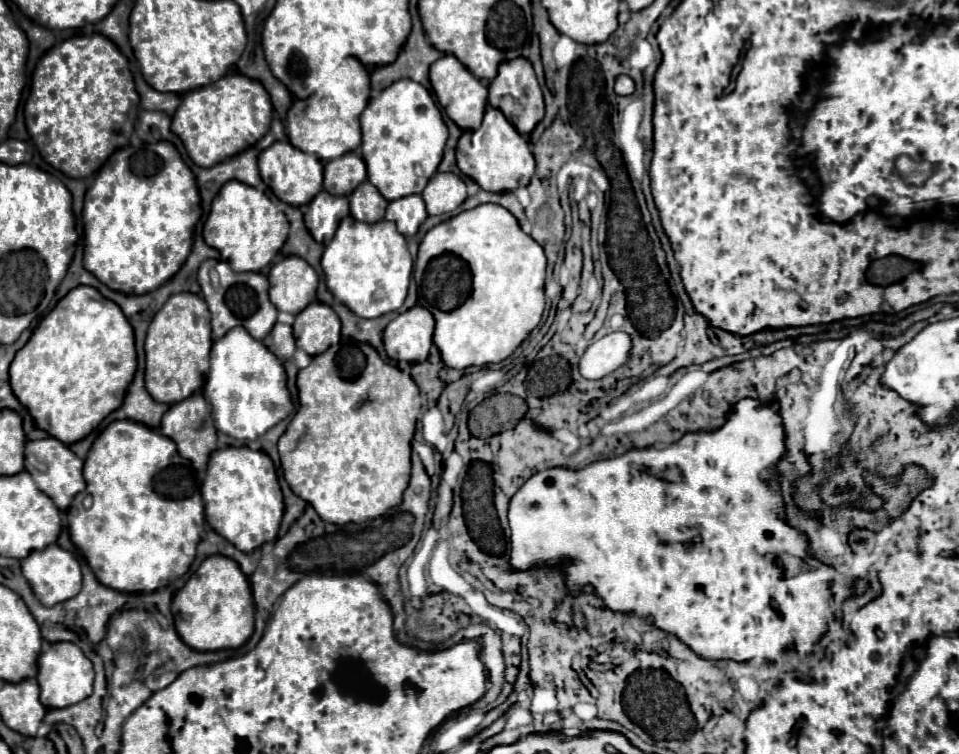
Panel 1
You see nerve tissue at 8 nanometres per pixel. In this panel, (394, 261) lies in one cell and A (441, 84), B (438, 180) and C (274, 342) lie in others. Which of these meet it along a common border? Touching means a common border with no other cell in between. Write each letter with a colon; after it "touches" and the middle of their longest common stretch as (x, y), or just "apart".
A: apart
B: apart
C: apart

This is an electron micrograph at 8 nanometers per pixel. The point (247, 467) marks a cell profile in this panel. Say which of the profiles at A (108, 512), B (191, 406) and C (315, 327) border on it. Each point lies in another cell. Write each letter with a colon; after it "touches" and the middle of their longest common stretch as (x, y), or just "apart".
A: touches (202, 499)
B: touches (208, 461)
C: apart

